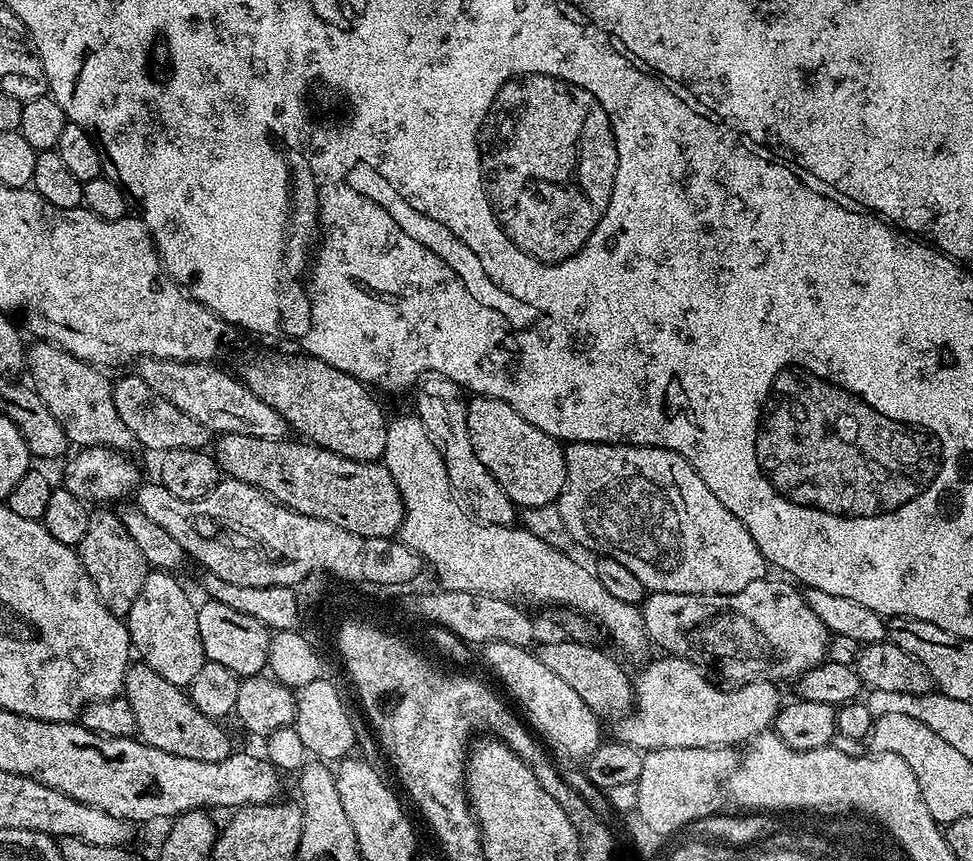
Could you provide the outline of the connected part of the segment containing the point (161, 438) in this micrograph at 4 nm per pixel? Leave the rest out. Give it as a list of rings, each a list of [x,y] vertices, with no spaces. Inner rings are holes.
[[[139,374],[124,376],[113,383],[114,410],[118,410],[118,418],[126,422],[130,434],[134,434],[137,445],[141,449],[149,448],[155,454],[163,454],[170,450],[204,450],[213,443],[213,433],[208,431],[202,422],[194,422],[190,414],[182,414],[174,402],[166,402],[162,394],[150,390]]]

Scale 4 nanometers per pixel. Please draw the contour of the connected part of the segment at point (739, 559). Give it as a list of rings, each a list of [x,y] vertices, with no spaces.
[[[571,441],[564,449],[564,461],[566,462],[566,482],[562,486],[562,494],[558,501],[560,508],[560,520],[564,528],[584,548],[593,548],[600,556],[609,556],[622,566],[626,566],[638,577],[638,582],[648,592],[673,592],[674,594],[722,594],[729,596],[735,592],[746,590],[750,582],[758,582],[769,575],[770,565],[763,554],[758,550],[754,538],[750,538],[750,530],[714,498],[714,490],[698,478],[698,474],[688,465],[686,458],[682,458],[677,452],[671,452],[665,448],[647,448],[641,444],[591,444],[590,442]]]

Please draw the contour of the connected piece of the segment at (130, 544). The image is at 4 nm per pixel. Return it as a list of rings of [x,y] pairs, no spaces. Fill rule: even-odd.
[[[104,506],[89,511],[90,526],[87,527],[86,535],[82,542],[77,545],[77,555],[83,562],[83,568],[91,576],[97,589],[100,591],[100,600],[116,616],[127,617],[134,604],[135,598],[142,590],[145,578],[150,571],[142,550],[134,543],[123,526],[119,515],[113,510],[106,510]]]

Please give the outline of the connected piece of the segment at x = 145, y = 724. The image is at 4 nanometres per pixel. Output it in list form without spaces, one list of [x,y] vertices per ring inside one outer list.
[[[143,662],[131,665],[124,679],[123,695],[136,715],[136,736],[144,743],[178,758],[194,758],[197,762],[222,762],[232,755],[232,740],[219,728],[213,717],[199,712],[191,695],[181,685],[166,682],[162,674],[154,674]]]

